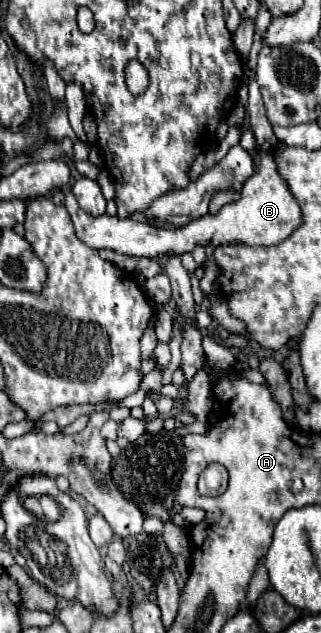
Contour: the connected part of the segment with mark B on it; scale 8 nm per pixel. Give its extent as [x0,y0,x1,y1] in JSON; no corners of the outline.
[66,154,302,258]

